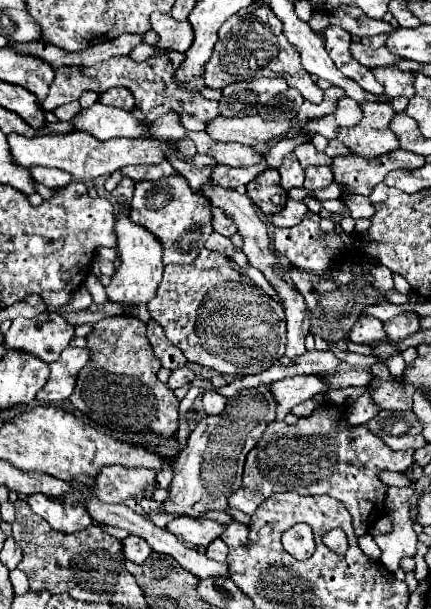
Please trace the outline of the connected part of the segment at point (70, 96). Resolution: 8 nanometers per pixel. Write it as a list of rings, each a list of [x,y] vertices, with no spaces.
[[[170,52],[166,56],[156,56],[156,58],[150,58],[144,62],[134,62],[132,58],[124,56],[124,58],[112,58],[112,60],[100,62],[100,64],[94,64],[90,68],[82,68],[82,66],[58,68],[54,82],[50,86],[50,92],[44,100],[44,110],[54,110],[66,102],[74,102],[84,92],[102,94],[108,88],[124,86],[134,94],[136,108],[144,114],[144,124],[150,126],[152,122],[156,122],[164,114],[178,114],[184,128],[204,130],[204,124],[220,114],[218,102],[204,98],[198,90],[176,80],[176,70],[182,66],[184,58],[186,56],[180,52]]]

